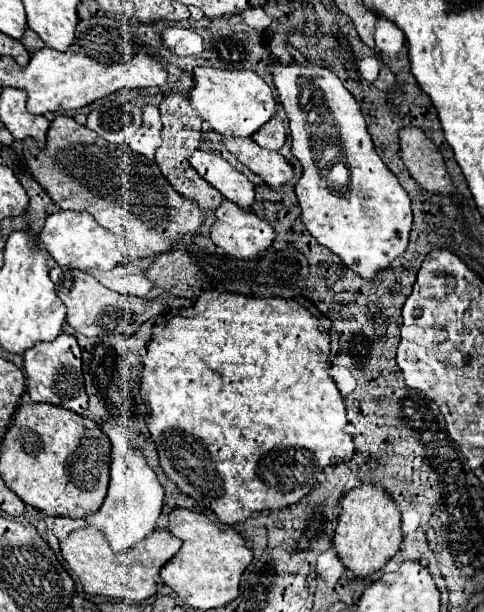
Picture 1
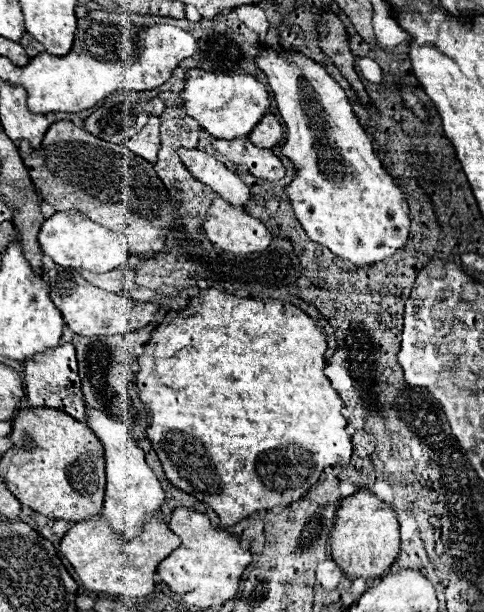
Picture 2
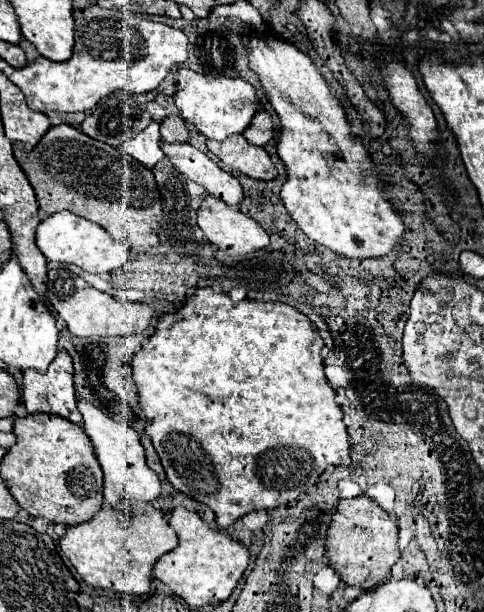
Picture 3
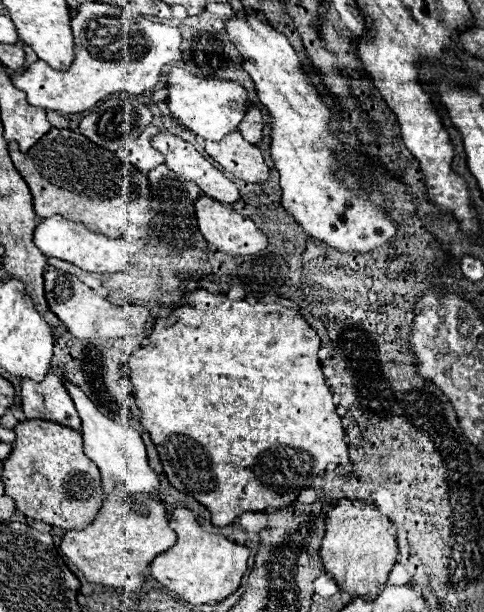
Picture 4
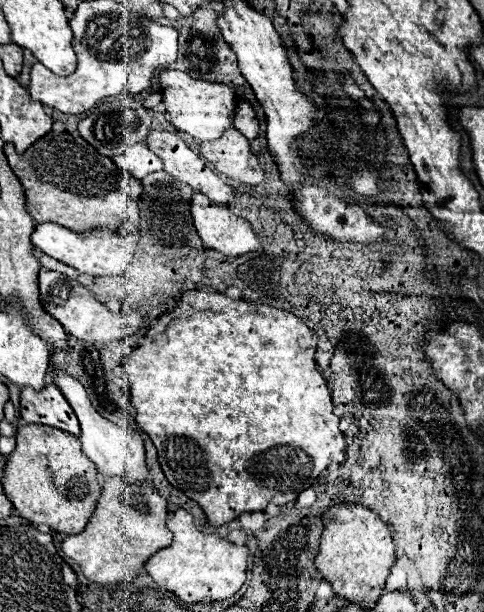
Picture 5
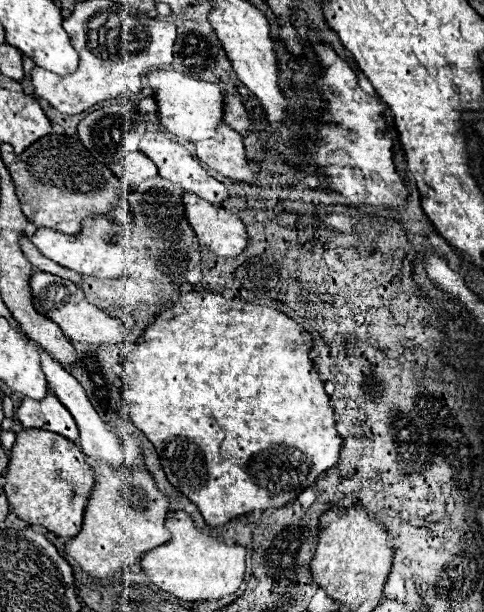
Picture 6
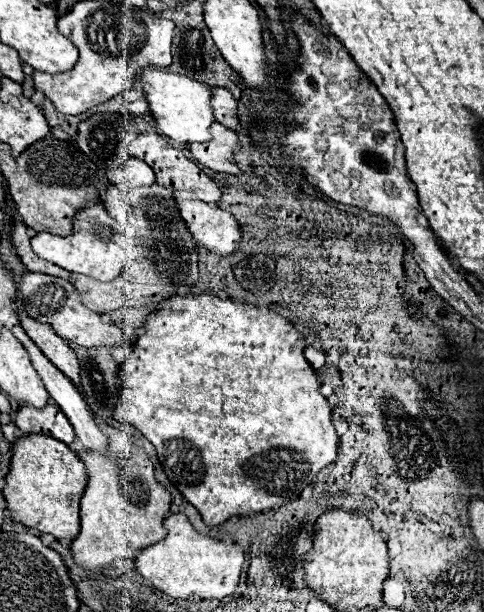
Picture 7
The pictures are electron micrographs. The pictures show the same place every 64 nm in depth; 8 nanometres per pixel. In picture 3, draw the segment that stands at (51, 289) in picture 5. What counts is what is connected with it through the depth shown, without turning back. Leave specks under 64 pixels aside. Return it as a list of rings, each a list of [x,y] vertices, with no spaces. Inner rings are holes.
[[[66,268],[48,270],[48,290],[46,298],[56,310],[56,314],[66,322],[66,328],[80,338],[90,336],[126,336],[126,334],[140,334],[150,326],[154,316],[154,308],[140,302],[130,300],[116,300],[110,294],[104,294],[84,282],[80,276]]]

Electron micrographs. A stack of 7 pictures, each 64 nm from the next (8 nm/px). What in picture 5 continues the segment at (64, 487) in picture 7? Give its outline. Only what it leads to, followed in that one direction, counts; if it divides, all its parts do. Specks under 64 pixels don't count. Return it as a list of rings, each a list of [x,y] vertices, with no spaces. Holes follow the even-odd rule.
[[[46,424],[18,426],[16,448],[4,466],[2,484],[22,518],[66,534],[78,534],[86,528],[102,488],[96,466],[82,454],[80,446],[80,438]]]

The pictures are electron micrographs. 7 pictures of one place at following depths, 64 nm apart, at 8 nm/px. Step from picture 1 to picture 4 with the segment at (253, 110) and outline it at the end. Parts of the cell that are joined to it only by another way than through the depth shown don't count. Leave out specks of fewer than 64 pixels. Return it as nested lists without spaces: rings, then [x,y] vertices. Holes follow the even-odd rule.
[[[182,68],[168,72],[168,108],[180,126],[192,130],[202,140],[222,140],[226,134],[236,132],[250,106],[248,90],[232,80],[206,80]]]

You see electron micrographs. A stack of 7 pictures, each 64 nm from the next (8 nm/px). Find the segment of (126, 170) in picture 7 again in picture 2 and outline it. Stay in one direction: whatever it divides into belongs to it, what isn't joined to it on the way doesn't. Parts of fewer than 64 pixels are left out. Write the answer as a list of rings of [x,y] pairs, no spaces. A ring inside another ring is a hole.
[[[148,114],[148,124],[136,136],[132,136],[126,142],[126,146],[134,154],[138,154],[144,160],[154,164],[158,148],[160,148],[160,134],[158,134],[158,130],[160,130],[160,118],[156,114]]]

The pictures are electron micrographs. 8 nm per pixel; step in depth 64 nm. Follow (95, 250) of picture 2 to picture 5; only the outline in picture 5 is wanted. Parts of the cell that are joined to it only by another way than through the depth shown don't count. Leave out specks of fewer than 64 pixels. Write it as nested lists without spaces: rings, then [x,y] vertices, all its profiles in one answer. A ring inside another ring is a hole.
[[[56,222],[38,224],[32,234],[32,244],[40,248],[44,254],[80,270],[82,274],[92,276],[120,276],[132,264],[132,254],[128,240],[116,232],[102,232],[102,230],[86,230],[86,232],[70,232]]]

